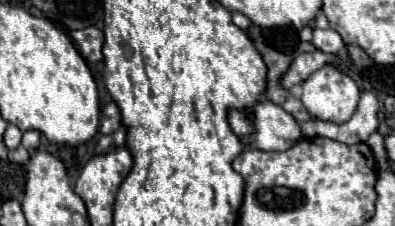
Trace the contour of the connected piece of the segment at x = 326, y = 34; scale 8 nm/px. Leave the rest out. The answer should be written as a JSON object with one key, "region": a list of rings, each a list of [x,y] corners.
{"region":[[[313,29],[313,45],[323,53],[337,53],[345,47],[341,35],[333,29]]]}

